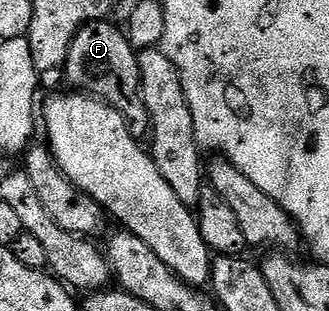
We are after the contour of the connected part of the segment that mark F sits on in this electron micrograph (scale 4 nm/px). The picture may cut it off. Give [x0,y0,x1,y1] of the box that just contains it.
[64,19,150,137]

